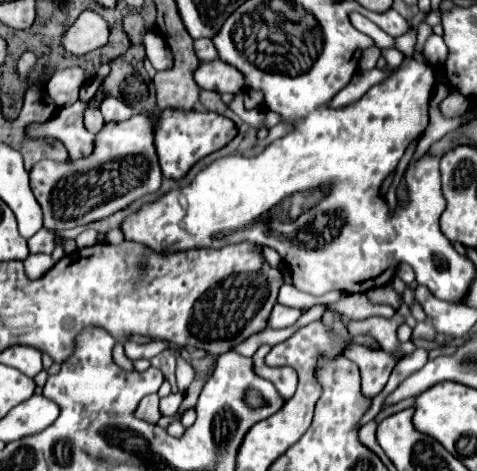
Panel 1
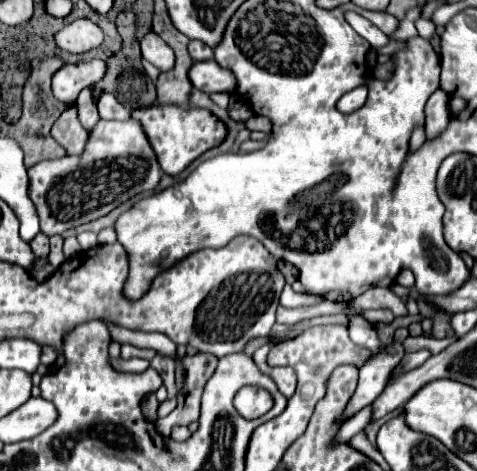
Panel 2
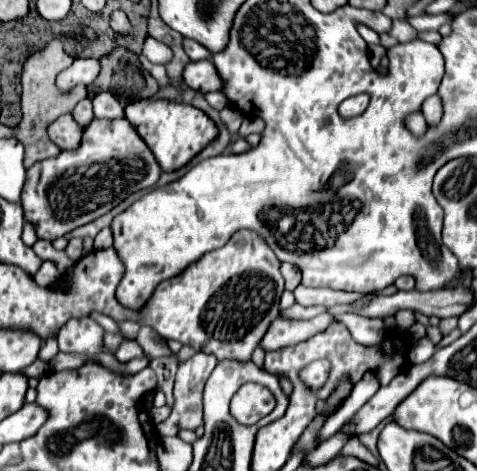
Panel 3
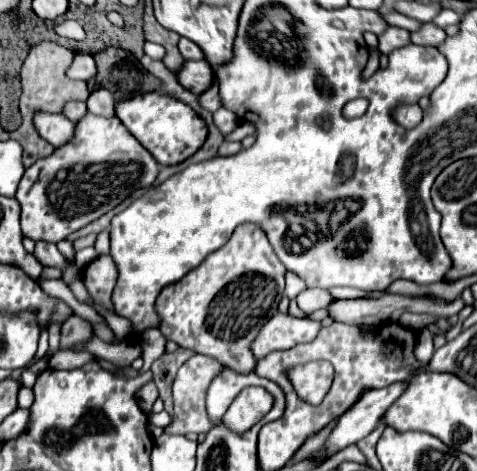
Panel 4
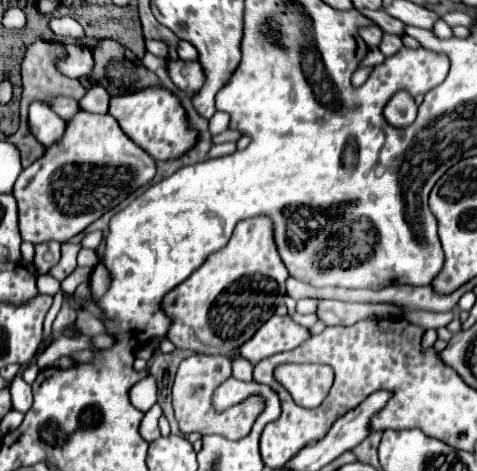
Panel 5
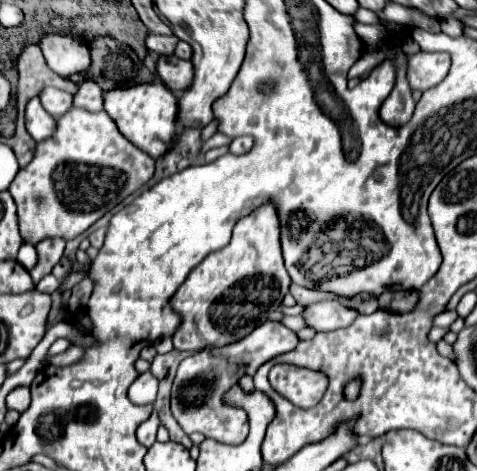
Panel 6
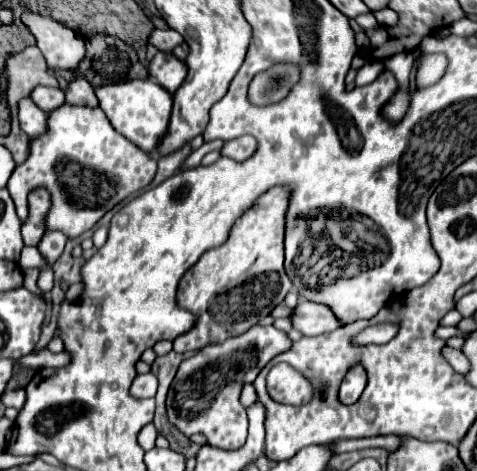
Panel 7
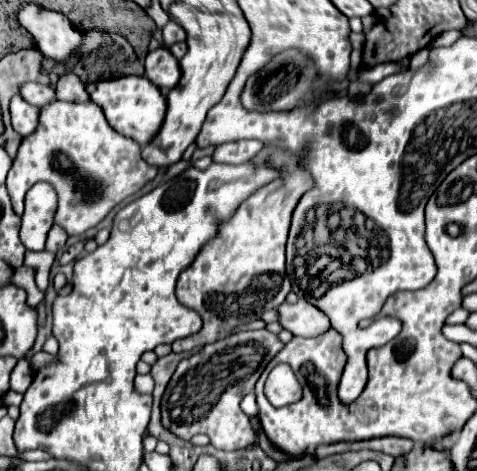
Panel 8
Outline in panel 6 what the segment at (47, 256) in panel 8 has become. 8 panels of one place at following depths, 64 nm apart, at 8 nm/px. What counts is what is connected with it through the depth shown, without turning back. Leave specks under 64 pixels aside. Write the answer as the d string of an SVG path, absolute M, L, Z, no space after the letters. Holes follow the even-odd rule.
M22 244L20 252L18 252L18 262L26 268L32 270L36 264L36 248L32 244ZM48 274L43 277L36 285L36 290L39 292L46 292L46 294L52 294L56 292L60 286L60 282L52 274Z

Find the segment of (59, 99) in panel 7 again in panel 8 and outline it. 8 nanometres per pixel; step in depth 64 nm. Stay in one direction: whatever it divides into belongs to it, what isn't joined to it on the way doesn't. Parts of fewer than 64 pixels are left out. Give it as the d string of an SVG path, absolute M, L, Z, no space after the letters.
M24 84L22 88L22 98L32 104L32 106L38 106L38 108L44 108L48 104L52 104L56 100L56 90L52 86L44 86L44 84Z

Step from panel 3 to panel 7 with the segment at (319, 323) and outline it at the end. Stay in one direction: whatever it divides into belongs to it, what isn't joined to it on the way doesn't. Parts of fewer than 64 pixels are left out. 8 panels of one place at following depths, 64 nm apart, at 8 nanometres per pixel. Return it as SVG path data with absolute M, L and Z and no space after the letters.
M270 324L250 328L244 336L236 336L224 344L210 344L208 348L202 348L178 368L166 400L170 422L186 436L202 432L208 438L208 444L228 450L240 448L248 436L246 410L238 400L240 388L244 382L254 380L274 356L286 352L290 346L292 340L288 334Z

